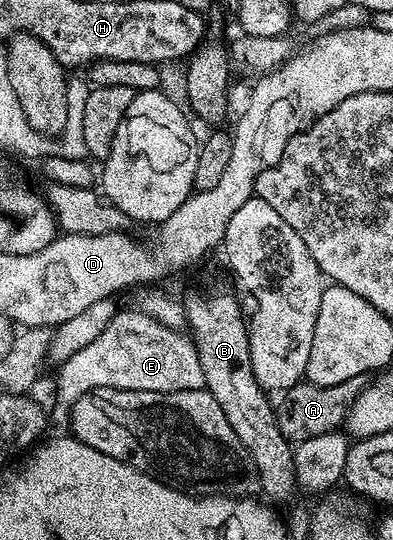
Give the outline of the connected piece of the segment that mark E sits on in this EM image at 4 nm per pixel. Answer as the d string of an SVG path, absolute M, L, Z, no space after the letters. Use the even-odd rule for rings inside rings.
M134 310L134 312L117 311L99 337L94 338L88 346L84 346L82 350L78 350L76 354L72 354L62 365L59 365L55 380L57 382L57 394L54 406L50 410L50 416L53 423L55 420L56 423L62 425L69 421L70 406L93 388L164 393L205 387L203 367L199 364L198 351L195 350L193 341L183 333L165 327L152 317L144 315L141 310Z

